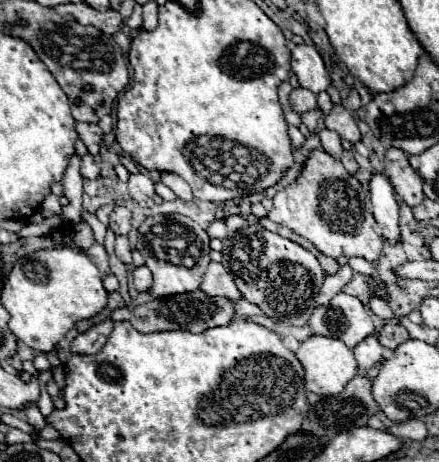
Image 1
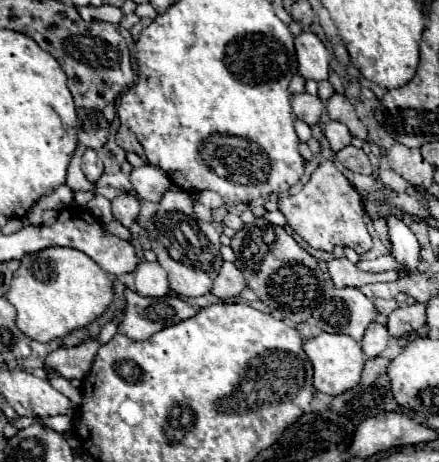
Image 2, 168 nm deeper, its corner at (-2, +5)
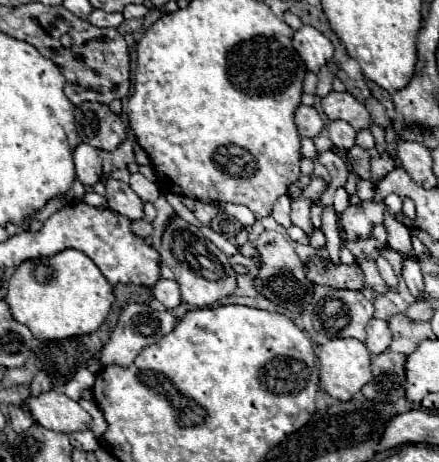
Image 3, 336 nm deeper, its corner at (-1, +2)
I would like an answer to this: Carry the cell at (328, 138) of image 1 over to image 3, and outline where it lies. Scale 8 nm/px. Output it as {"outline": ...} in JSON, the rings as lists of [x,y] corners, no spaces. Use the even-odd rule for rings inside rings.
{"outline":[[[331,121],[327,129],[329,129],[329,137],[331,137],[335,147],[351,149],[355,145],[357,131],[347,121]]]}

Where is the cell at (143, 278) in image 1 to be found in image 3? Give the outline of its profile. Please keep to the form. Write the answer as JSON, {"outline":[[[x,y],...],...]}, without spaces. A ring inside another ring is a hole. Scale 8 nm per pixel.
{"outline":[[[159,279],[157,285],[153,287],[153,293],[155,293],[155,299],[165,309],[175,309],[177,305],[181,305],[181,291],[179,291],[179,285],[175,281]]]}

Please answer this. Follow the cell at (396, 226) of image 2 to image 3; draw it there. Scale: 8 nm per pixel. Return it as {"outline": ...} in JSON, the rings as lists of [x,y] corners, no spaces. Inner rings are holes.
{"outline":[[[407,257],[407,261],[403,263],[403,279],[409,287],[409,291],[413,293],[413,297],[419,301],[423,299],[423,275],[421,275],[421,269],[419,269],[419,263],[417,259],[413,257]]]}

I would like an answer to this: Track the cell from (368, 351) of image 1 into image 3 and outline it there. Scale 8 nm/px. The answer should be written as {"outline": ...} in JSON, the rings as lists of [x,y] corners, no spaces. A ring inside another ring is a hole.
{"outline":[[[371,319],[369,325],[367,325],[367,349],[373,353],[373,355],[379,355],[383,351],[389,349],[389,343],[391,343],[393,335],[391,335],[391,329],[387,325],[387,321],[381,321],[381,319]]]}

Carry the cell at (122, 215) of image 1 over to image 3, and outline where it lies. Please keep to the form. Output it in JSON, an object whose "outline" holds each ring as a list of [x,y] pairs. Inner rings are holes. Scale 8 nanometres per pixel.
{"outline":[[[107,179],[105,187],[107,187],[105,197],[109,201],[109,209],[117,211],[119,215],[125,215],[131,221],[143,219],[143,201],[139,201],[135,191],[127,183],[117,179]]]}

